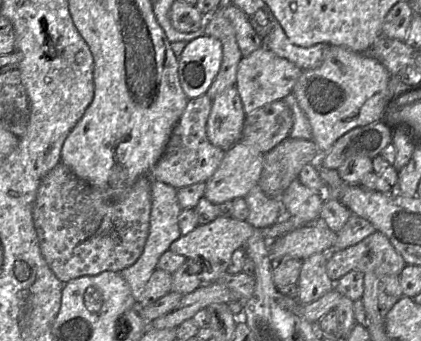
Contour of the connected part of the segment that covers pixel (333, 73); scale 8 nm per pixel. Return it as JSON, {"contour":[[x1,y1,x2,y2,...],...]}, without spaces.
{"contour":[[335,45,327,47,319,66,302,71,292,93,311,125,312,141,322,154,350,130,378,122,390,98,388,83,391,76,368,53,357,53]]}

